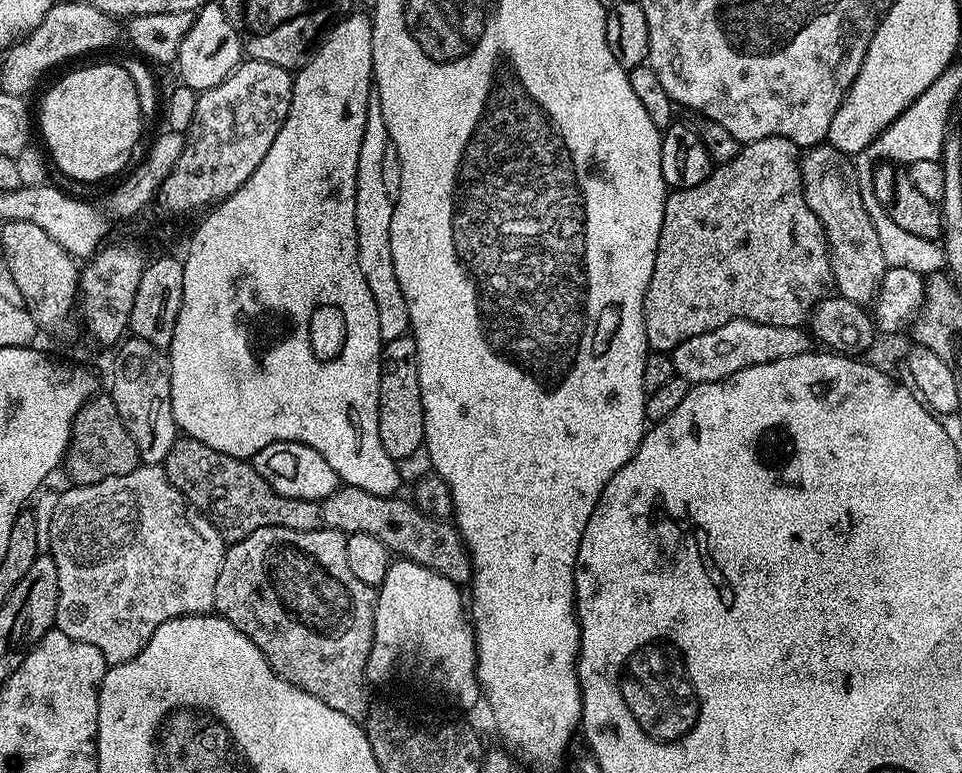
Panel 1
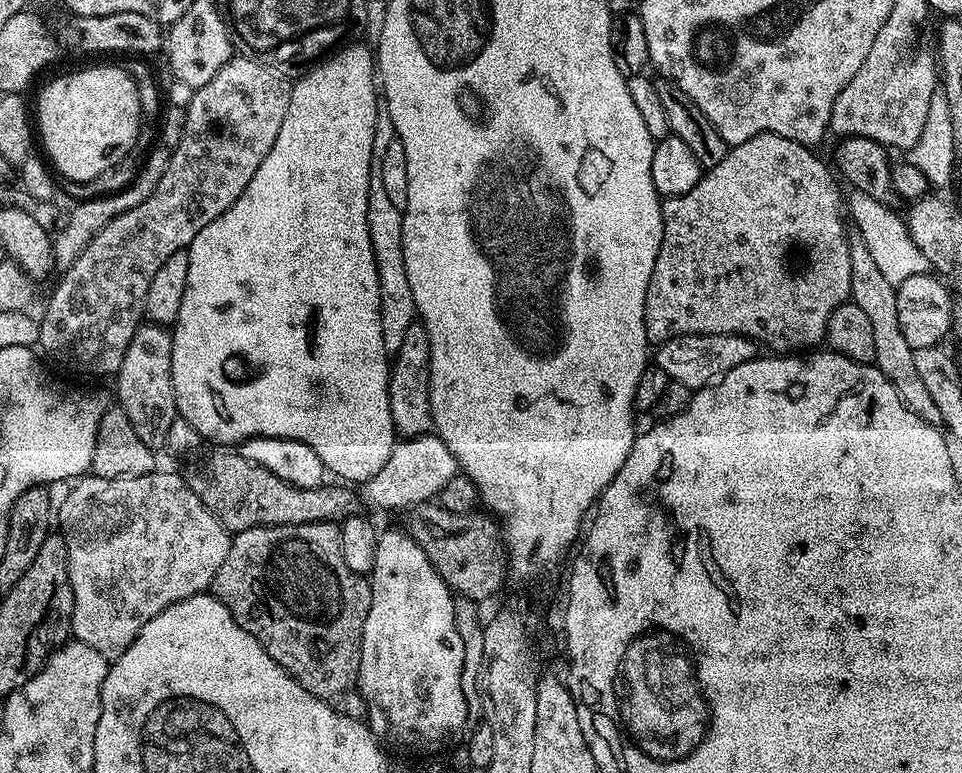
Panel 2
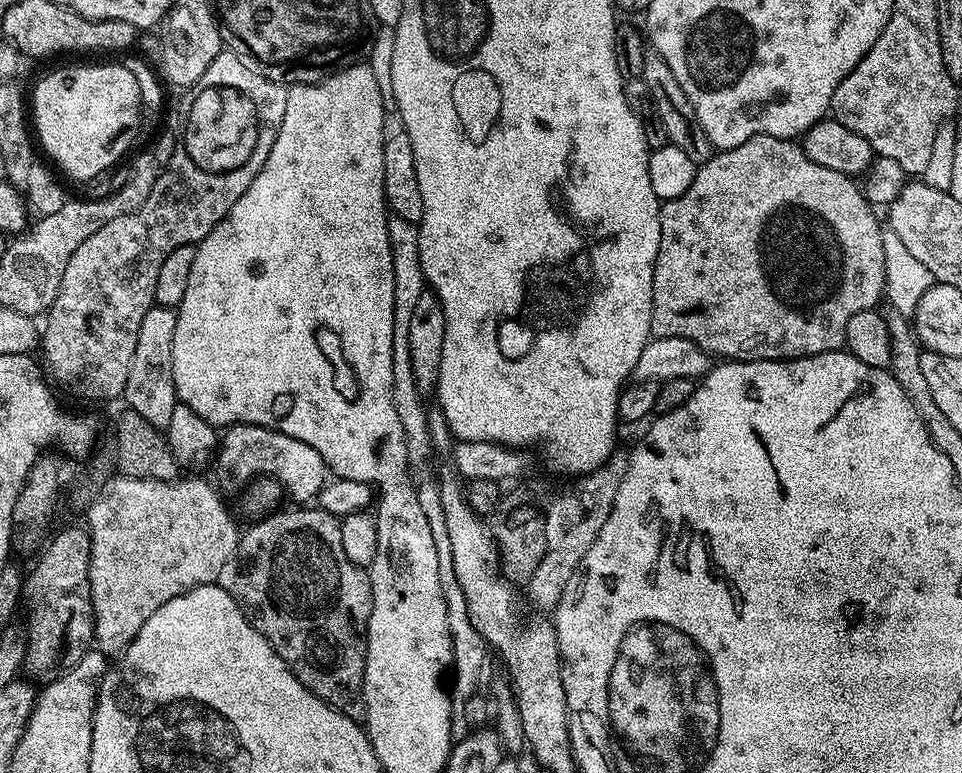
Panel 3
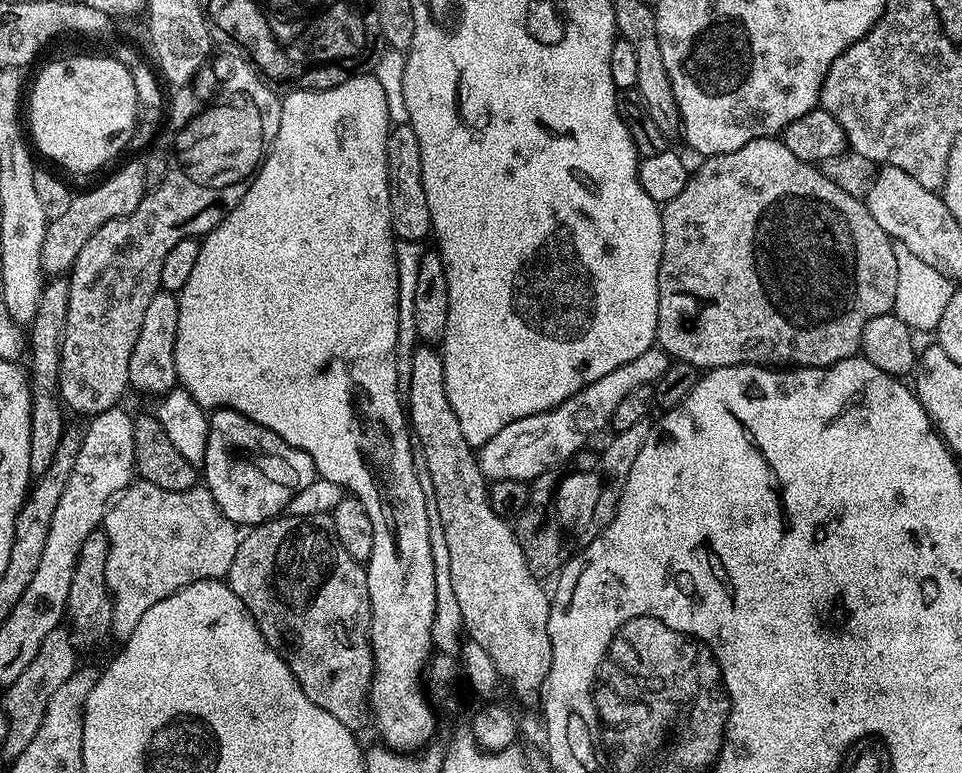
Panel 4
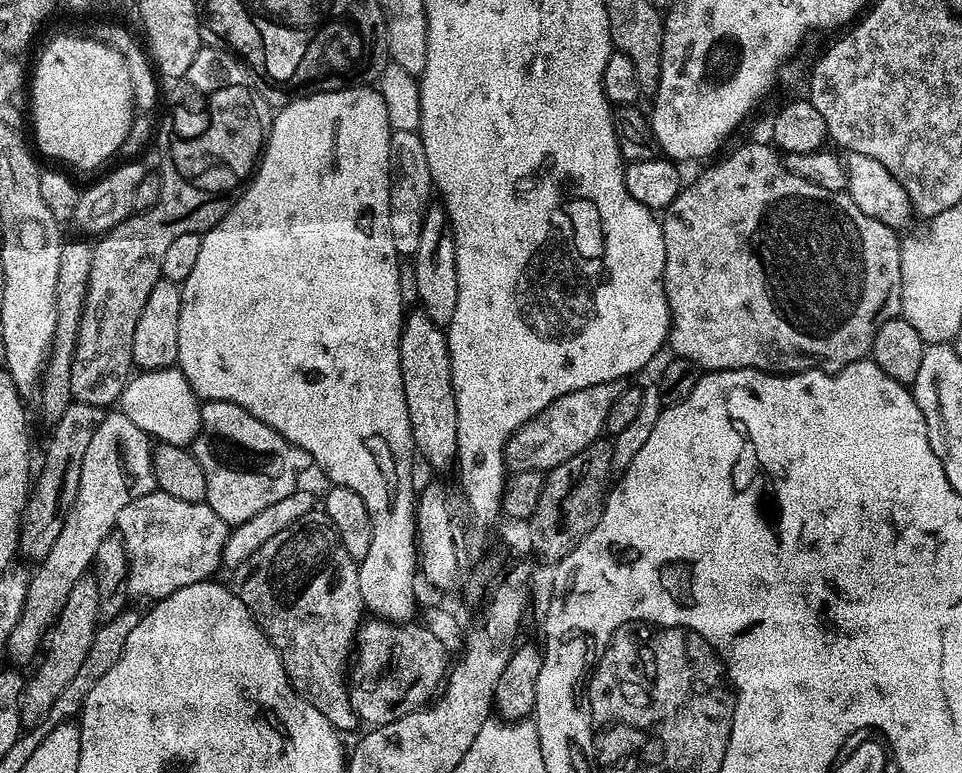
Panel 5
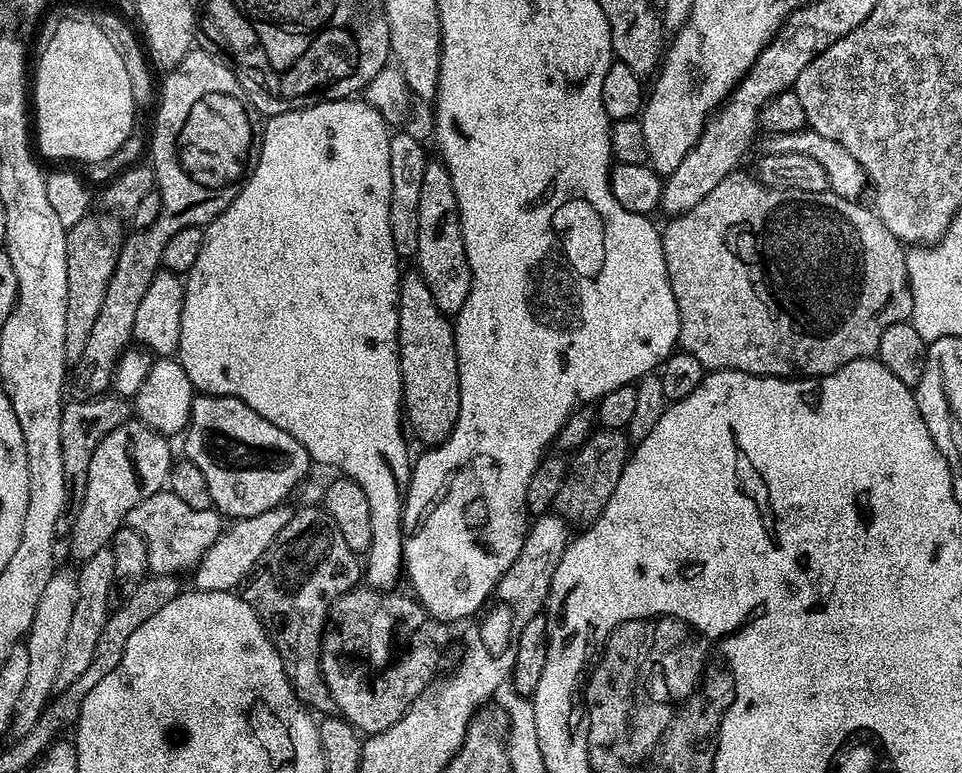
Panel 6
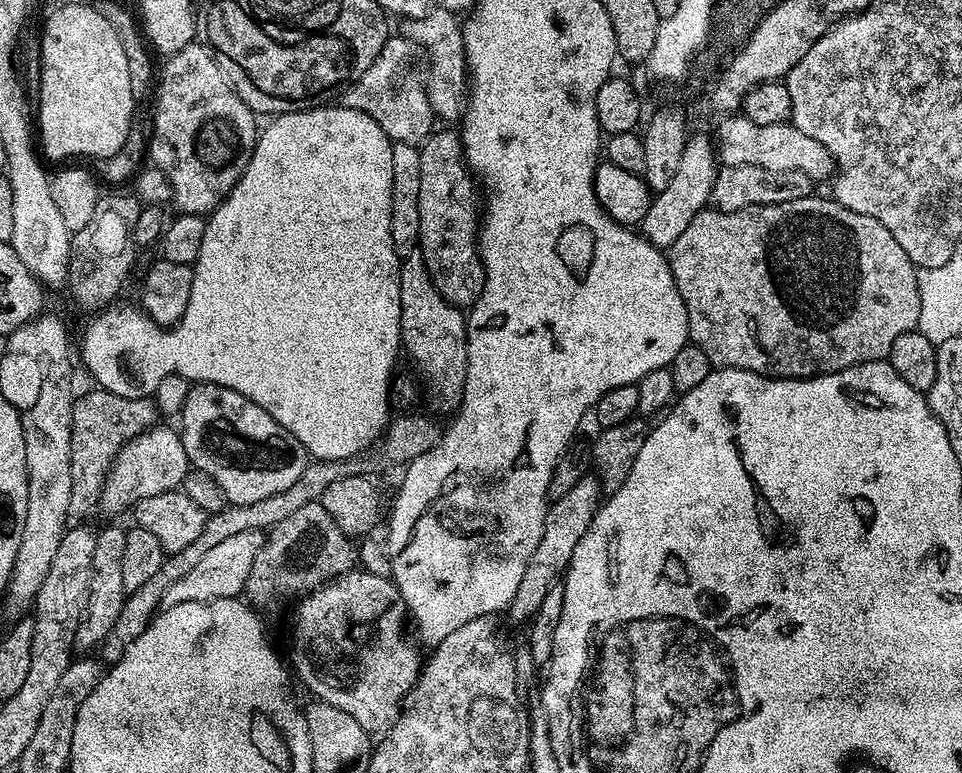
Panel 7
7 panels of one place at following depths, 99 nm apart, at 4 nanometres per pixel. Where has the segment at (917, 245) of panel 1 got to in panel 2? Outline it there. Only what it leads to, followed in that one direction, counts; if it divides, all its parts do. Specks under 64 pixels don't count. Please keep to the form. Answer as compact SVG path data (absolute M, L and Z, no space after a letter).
M853 189L851 194L849 200L848 197L846 200L847 211L862 236L861 243L870 251L874 262L878 262L878 270L882 270L882 274L886 274L886 278L894 286L906 278L923 275L927 271L928 260L914 242L901 215L899 218L889 205L878 202L877 199L862 193L860 189Z

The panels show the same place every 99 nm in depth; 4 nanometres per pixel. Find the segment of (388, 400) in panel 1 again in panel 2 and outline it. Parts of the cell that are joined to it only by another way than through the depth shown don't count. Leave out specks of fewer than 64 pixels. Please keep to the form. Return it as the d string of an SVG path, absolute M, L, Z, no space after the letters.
M413 322L402 337L402 346L398 346L398 350L391 357L388 374L390 414L397 433L401 437L427 436L433 431L430 386L428 385L429 358L430 338L423 324Z

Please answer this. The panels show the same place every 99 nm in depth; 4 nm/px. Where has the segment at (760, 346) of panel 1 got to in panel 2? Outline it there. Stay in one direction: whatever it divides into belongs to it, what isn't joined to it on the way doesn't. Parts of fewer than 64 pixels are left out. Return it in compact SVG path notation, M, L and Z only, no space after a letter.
M710 334L709 336L675 336L663 341L655 349L655 367L666 370L669 381L681 384L690 389L705 388L707 384L715 384L717 380L734 366L742 366L742 362L750 362L757 359L757 341L750 340L746 336L734 334Z

